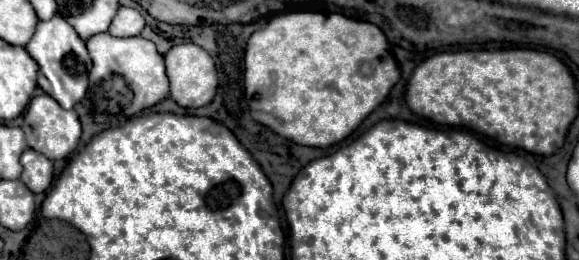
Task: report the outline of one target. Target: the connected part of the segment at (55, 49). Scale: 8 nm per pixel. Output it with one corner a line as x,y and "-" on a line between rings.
62,16
38,22
32,40
26,44
26,52
38,62
40,67
37,75
38,86
50,96
54,96
62,108
72,110
86,96
88,72
92,70
92,60
84,40

